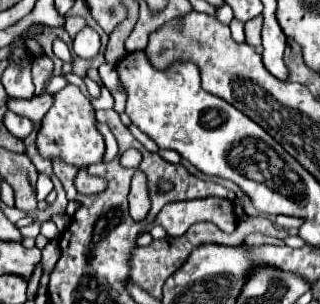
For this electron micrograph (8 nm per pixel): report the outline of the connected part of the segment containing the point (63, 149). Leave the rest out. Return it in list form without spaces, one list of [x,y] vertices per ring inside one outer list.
[[[67,85],[53,97],[55,101],[51,105],[51,111],[45,115],[37,135],[39,153],[47,159],[61,157],[63,161],[69,161],[71,165],[77,165],[81,169],[85,169],[85,165],[93,165],[101,161],[105,153],[105,141],[95,127],[95,117],[93,117],[95,111],[89,97],[77,85]]]

